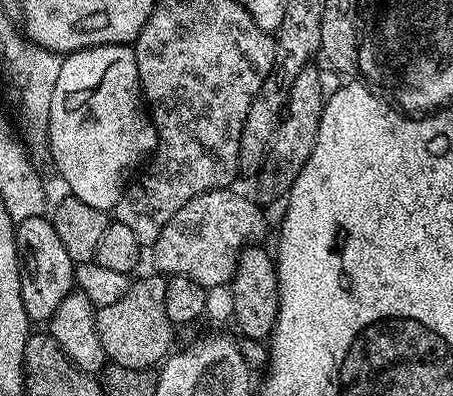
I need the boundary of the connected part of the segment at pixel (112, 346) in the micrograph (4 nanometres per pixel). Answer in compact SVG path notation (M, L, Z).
M160 274L151 275L145 280L133 279L128 285L128 293L118 298L118 302L96 309L96 329L102 350L105 357L118 366L152 370L173 351L174 325L166 314L168 280Z

